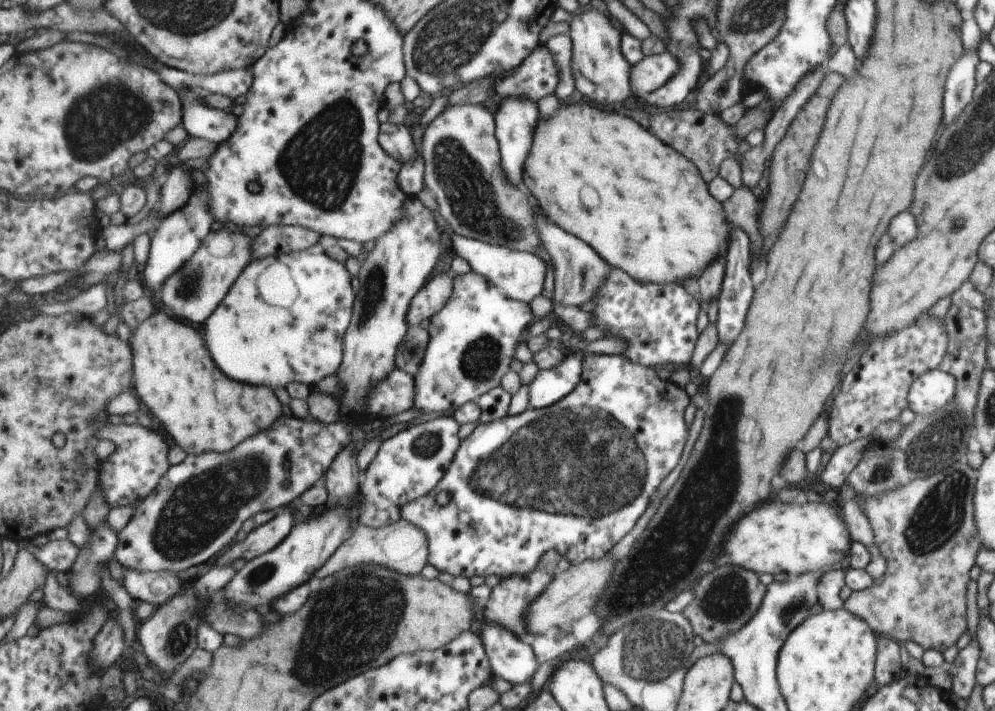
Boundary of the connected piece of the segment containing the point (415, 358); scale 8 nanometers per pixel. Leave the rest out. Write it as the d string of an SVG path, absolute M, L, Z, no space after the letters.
M409 325L408 334L396 354L397 368L415 377L427 343L428 332L419 325Z

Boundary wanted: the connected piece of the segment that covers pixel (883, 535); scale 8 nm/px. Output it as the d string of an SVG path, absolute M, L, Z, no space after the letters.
M953 460L939 472L913 479L906 485L878 492L866 497L857 493L852 498L866 516L874 543L885 561L879 584L872 584L860 591L851 591L842 602L842 608L860 617L878 635L895 642L914 641L923 650L929 648L943 652L956 644L965 628L965 584L969 568L975 564L979 550L979 537L974 520L975 471L965 461Z

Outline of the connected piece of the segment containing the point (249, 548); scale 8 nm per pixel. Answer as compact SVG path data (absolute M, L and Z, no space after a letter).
M291 504L291 506L280 510L280 513L267 524L253 530L244 541L237 541L237 544L229 547L228 551L225 551L215 562L215 566L228 567L237 558L252 561L271 552L286 539L296 524L294 507Z

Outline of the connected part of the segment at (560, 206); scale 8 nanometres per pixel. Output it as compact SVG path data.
M561 104L553 116L549 118L539 118L535 132L533 132L533 142L531 148L525 156L523 162L523 176L521 176L525 188L529 190L529 194L537 200L539 208L543 210L543 214L557 224L561 230L565 230L567 234L573 234L575 238L583 240L589 248L592 248L607 264L613 269L619 269L628 273L636 281L641 284L673 284L679 282L685 276L691 274L699 274L717 254L719 254L719 246L725 244L723 248L728 246L728 228L731 225L725 220L724 208L721 202L718 202L709 192L708 185L700 176L700 171L688 158L678 153L676 149L669 145L663 144L655 135L650 134L648 129L643 130L641 126L637 126L631 118L619 116L617 112L607 112L607 110L597 110L589 104Z

